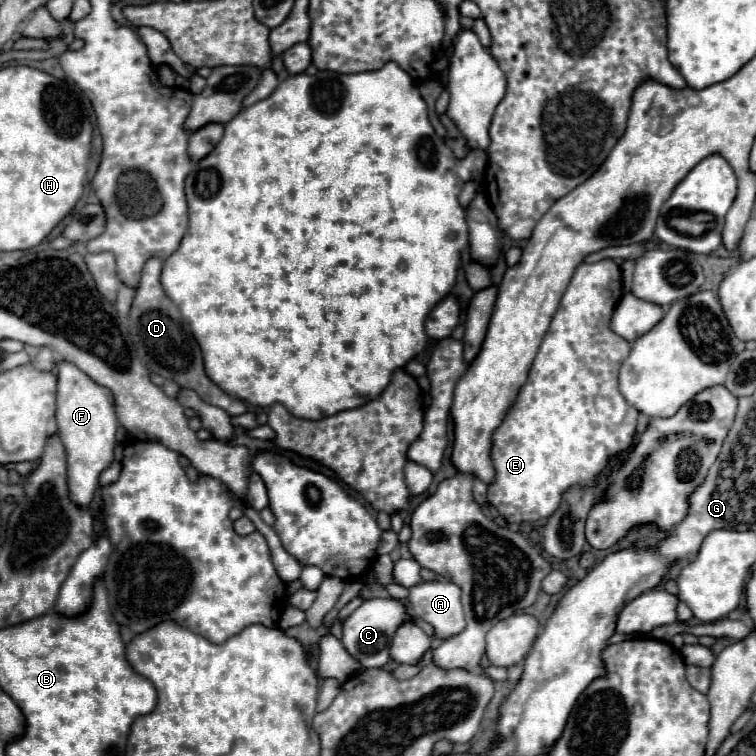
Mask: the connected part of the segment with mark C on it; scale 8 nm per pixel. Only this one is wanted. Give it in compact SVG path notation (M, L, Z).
M373 597L373 599L365 599L361 603L361 607L357 611L353 611L349 615L349 619L343 623L343 645L345 649L365 667L383 667L391 657L389 657L389 649L391 649L391 641L397 633L397 629L407 621L407 619L415 619L413 615L409 615L407 607L399 601L399 599L381 599L381 597Z

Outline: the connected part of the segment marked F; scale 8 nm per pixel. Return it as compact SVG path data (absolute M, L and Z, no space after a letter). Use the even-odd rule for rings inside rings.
M67 361L59 363L57 377L57 427L67 451L69 497L75 505L87 509L99 489L99 475L113 463L115 433L119 425L113 393L107 387L95 385L85 373L79 373L79 369Z

